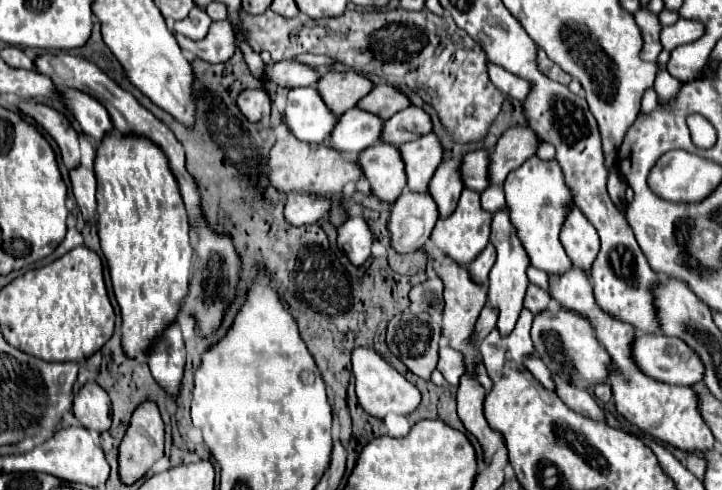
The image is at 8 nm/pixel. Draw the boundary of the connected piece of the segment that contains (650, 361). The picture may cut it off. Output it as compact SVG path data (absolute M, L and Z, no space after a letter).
M657 333L637 335L633 341L633 357L637 365L641 367L641 371L657 381L665 381L669 385L695 385L703 381L703 373L705 373L703 361L681 339L673 339L673 337L665 337Z

